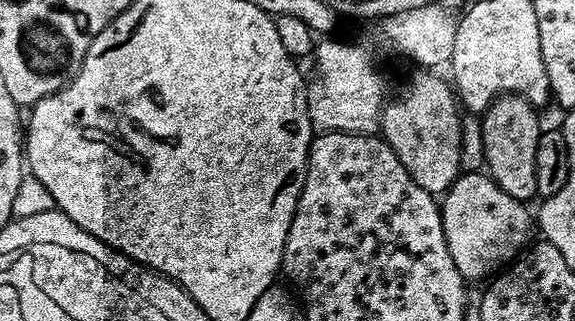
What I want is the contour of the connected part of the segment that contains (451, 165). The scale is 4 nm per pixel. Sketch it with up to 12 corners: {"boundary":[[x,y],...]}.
{"boundary":[[455,97],[383,107],[379,133],[414,184],[460,177]]}

